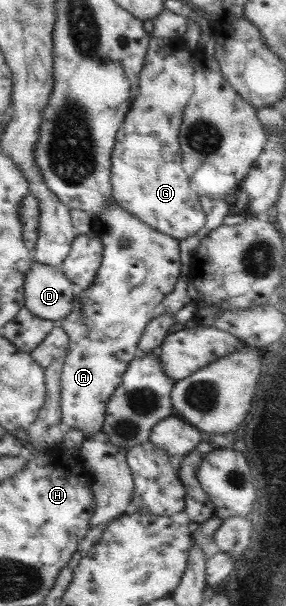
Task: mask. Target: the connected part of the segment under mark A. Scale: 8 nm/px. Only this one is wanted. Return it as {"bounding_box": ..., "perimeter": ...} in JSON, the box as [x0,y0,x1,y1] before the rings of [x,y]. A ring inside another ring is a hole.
{"bounding_box":[56,198,182,437],"perimeter":[[[114,198],[108,199],[108,207],[97,216],[96,228],[92,232],[103,244],[100,269],[96,272],[94,284],[90,285],[90,288],[77,289],[70,314],[56,322],[69,336],[68,352],[61,374],[62,423],[65,428],[81,430],[86,437],[98,432],[104,425],[107,402],[122,382],[122,375],[130,361],[140,356],[137,344],[146,325],[164,312],[162,299],[175,289],[182,274],[179,240],[144,224],[126,212],[126,209],[116,205]],[[112,324],[118,324],[118,328],[122,328],[122,336],[118,340],[106,338],[106,328]]]}

